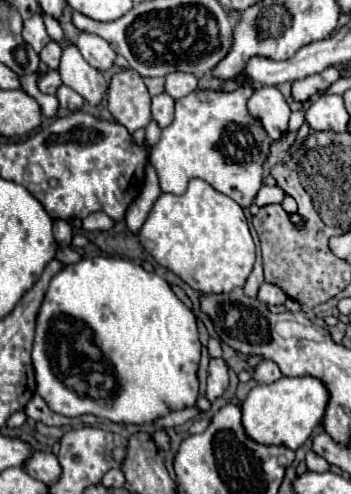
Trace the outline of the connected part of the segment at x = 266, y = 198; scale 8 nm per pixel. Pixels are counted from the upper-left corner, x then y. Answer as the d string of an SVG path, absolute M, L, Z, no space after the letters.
M263 184L263 188L259 190L259 194L257 194L257 198L255 198L255 204L257 204L257 206L281 204L281 202L283 202L283 196L285 196L285 192L283 192L279 186L267 186L267 184Z

